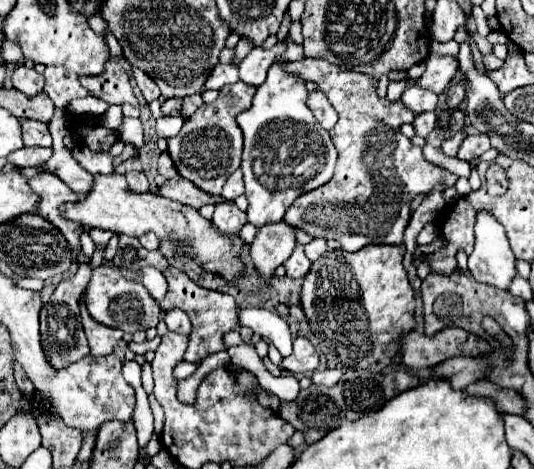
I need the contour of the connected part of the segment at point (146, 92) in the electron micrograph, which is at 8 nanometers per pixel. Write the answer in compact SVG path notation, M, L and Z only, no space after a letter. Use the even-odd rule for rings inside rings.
M134 69L134 79L136 79L136 83L138 83L138 87L140 87L142 97L146 99L146 103L150 103L150 101L154 101L154 99L158 99L158 97L160 97L158 85L156 85L156 83L146 75L146 73L142 73L142 71Z

